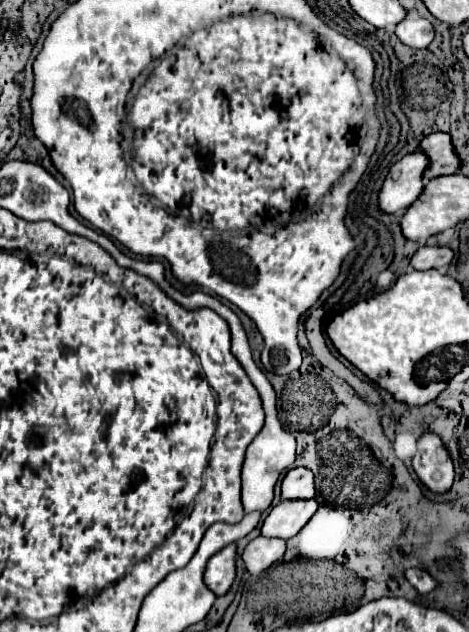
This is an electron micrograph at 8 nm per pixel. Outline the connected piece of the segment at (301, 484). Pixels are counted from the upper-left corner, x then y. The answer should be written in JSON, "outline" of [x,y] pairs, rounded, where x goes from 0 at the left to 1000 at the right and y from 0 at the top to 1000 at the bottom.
{"outline":[[[655,739],[612,745],[599,764],[603,790],[659,790],[672,786],[672,752]]]}

